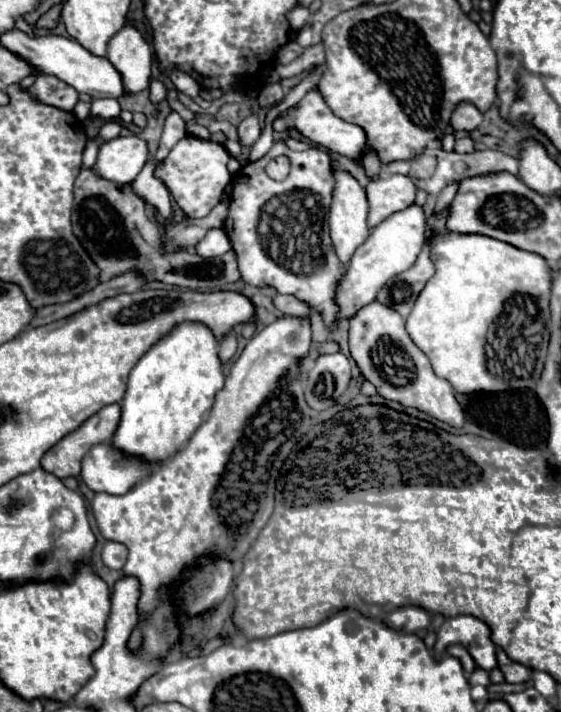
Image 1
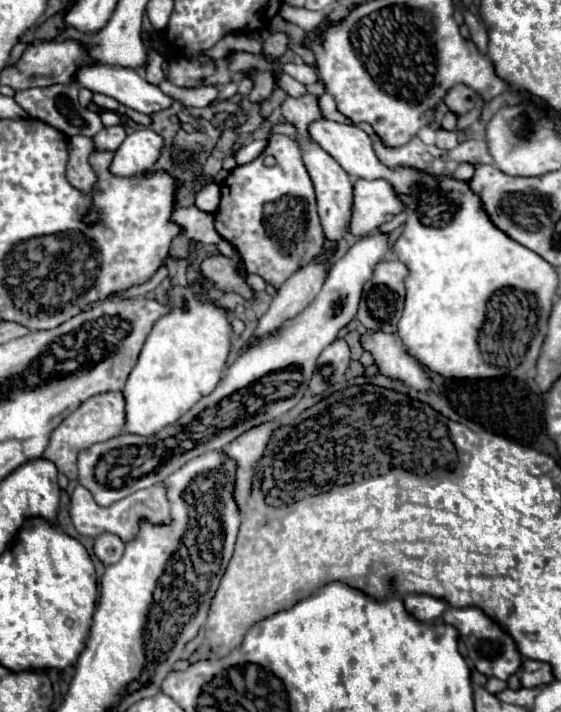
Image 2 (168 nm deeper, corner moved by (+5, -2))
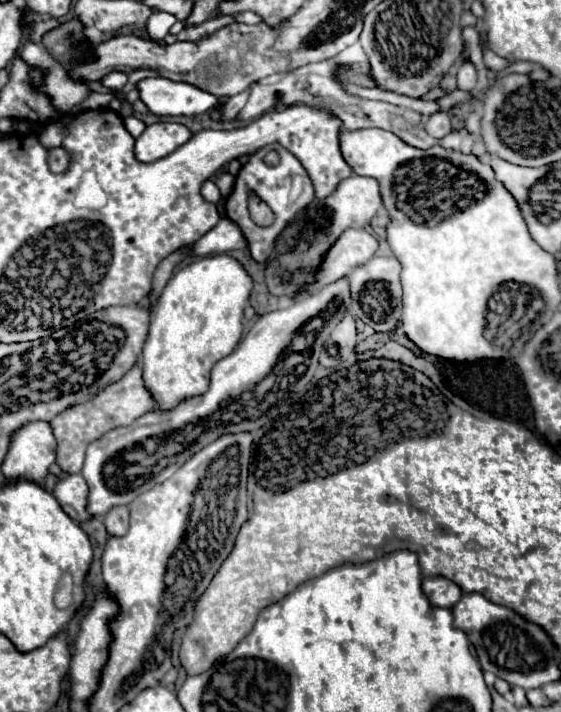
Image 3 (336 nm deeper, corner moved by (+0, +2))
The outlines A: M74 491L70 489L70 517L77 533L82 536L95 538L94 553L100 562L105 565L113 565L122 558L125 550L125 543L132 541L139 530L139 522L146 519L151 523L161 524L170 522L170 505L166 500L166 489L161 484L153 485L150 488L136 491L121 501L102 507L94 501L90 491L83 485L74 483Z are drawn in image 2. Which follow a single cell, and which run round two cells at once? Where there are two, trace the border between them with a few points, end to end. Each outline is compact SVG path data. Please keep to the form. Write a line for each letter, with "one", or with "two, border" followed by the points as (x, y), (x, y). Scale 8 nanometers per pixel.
A: two, border (95, 538), (102, 532), (109, 531), (114, 532), (125, 542)

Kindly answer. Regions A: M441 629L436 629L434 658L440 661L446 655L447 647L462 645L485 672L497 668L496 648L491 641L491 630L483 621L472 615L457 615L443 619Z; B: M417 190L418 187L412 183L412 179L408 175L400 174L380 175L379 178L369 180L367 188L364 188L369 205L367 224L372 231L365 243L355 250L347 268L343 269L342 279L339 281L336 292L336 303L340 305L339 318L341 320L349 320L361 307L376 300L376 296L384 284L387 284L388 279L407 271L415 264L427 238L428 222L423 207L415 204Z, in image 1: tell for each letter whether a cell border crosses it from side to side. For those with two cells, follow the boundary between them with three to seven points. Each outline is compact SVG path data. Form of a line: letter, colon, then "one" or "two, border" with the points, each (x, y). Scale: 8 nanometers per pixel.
A: one
B: two, border (414, 202), (387, 216), (372, 228)

